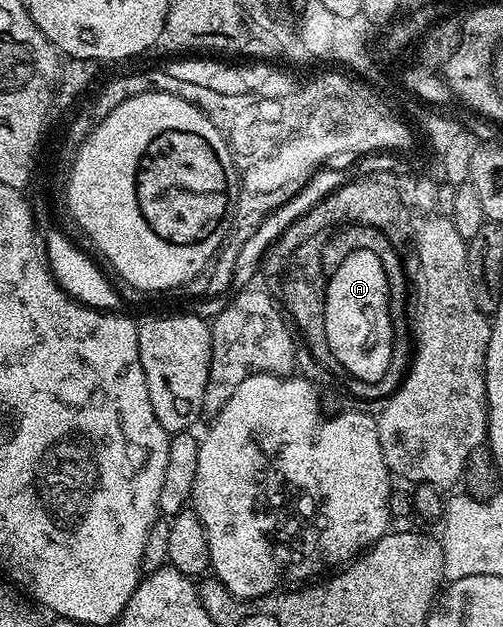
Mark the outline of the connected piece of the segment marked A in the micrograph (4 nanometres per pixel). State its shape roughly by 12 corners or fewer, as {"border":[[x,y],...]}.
{"border":[[349,251],[323,324],[346,376],[379,381],[391,361],[387,273]]}

